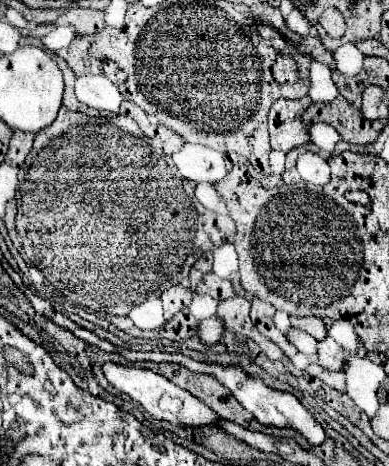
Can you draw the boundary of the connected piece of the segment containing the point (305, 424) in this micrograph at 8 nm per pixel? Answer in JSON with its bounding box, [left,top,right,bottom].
[149,352,325,446]

